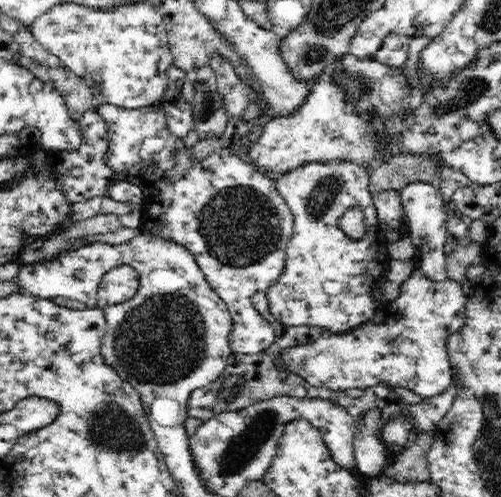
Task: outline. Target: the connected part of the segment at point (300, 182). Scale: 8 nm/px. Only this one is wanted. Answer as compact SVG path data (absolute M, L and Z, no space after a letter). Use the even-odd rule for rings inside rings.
M314 160L281 174L276 180L276 190L294 215L293 233L286 249L287 267L281 279L267 290L271 311L281 323L295 327L322 327L330 334L349 335L375 317L382 303L373 300L369 289L385 272L390 257L387 253L389 243L385 237L385 227L380 222L379 211L369 189L371 174L368 167L351 160ZM354 206L365 210L368 223L367 238L359 243L352 243L337 225L339 215L343 215L349 207Z

